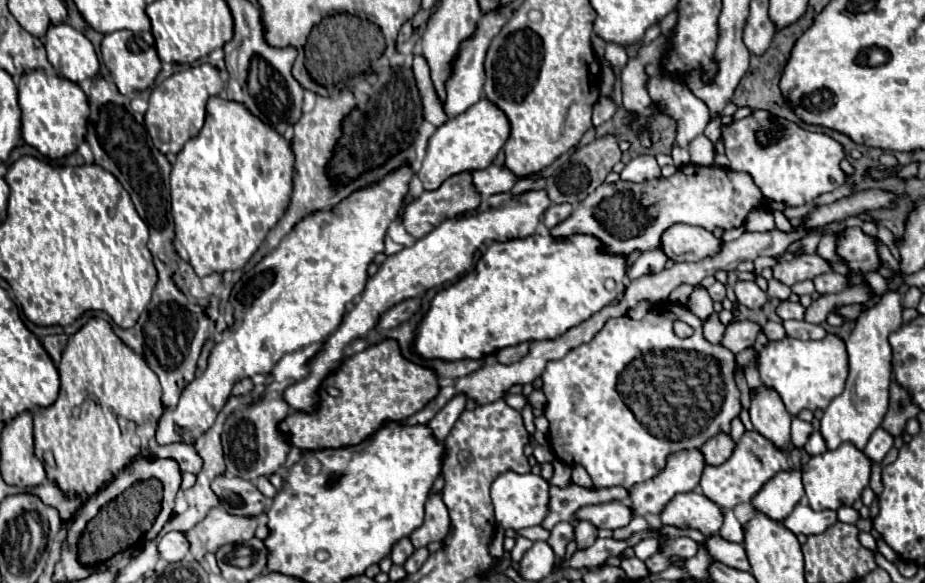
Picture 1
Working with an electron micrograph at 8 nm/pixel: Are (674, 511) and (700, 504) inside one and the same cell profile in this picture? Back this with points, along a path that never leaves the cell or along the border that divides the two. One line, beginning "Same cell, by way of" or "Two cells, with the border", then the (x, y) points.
Same cell, by way of (684, 506), (693, 506)

